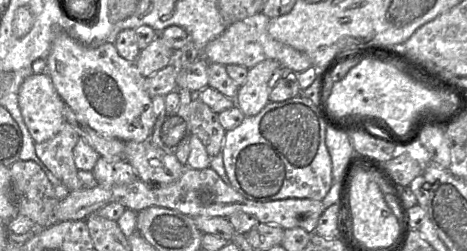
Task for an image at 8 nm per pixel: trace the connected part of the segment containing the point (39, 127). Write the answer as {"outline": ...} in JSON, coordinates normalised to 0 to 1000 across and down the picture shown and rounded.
{"outline":[[[92,279],[58,307],[41,359],[41,426],[75,570],[116,546],[139,486],[137,406]]]}

